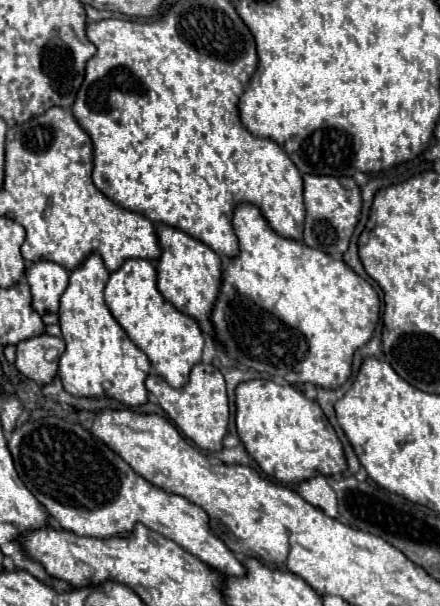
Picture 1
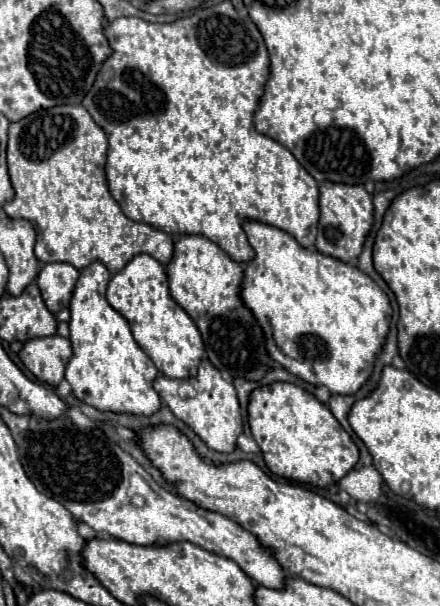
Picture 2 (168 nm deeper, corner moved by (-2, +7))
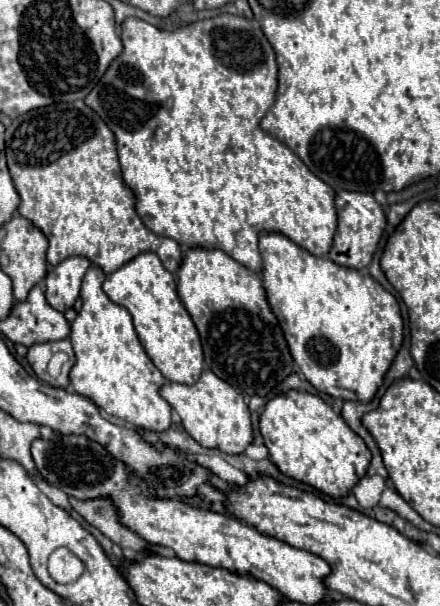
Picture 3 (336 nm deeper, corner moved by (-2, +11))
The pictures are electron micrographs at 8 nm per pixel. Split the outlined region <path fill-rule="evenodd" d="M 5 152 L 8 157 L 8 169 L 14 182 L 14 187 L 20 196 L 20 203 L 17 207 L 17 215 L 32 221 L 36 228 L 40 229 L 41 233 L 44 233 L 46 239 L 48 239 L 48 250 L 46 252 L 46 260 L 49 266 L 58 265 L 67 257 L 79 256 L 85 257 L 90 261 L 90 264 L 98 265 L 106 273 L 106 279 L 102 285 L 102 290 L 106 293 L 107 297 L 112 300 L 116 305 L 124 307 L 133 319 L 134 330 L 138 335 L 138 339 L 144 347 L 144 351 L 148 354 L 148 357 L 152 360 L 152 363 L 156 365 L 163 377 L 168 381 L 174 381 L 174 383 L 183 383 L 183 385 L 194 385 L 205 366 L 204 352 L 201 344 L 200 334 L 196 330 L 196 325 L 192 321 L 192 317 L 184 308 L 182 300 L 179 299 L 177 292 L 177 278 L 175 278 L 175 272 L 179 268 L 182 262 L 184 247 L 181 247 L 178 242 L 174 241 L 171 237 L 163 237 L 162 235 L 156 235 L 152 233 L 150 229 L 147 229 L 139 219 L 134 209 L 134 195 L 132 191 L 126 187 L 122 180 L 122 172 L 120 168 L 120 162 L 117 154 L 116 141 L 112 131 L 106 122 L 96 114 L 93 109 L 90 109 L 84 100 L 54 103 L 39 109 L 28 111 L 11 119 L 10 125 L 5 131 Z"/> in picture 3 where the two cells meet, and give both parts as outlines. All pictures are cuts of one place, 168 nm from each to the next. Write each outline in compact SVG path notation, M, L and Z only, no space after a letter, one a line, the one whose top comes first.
M84 100L50 104L11 119L5 131L5 152L7 167L20 196L16 213L32 221L48 239L46 260L50 267L67 257L79 256L98 265L108 276L139 253L151 252L158 255L165 269L172 274L177 272L184 247L171 237L152 233L143 225L134 209L134 195L122 180L114 135Z
M144 252L133 257L106 277L102 290L116 305L130 312L144 351L165 379L183 385L194 385L200 379L205 366L200 334L179 299L175 274L165 269L156 253Z

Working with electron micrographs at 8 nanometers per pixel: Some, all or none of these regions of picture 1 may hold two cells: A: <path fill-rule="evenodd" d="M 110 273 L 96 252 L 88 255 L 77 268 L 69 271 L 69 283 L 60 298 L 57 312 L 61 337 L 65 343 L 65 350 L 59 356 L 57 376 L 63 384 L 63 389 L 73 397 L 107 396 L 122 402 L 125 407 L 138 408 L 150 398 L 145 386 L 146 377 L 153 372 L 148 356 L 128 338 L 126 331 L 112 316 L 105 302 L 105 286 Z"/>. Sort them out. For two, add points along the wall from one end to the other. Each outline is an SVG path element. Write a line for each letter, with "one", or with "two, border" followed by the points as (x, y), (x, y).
A: one

